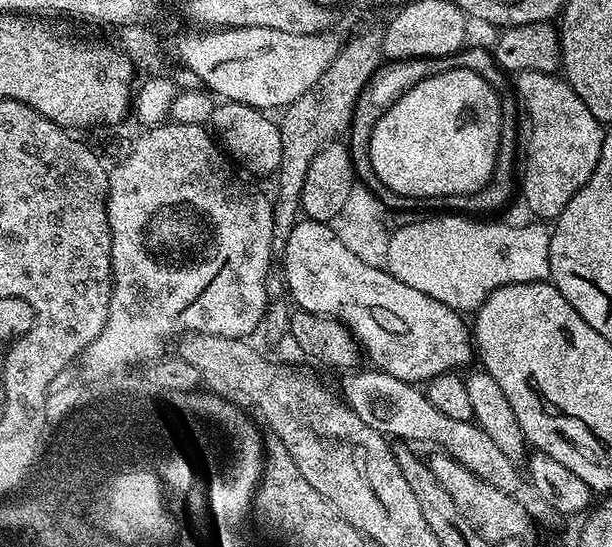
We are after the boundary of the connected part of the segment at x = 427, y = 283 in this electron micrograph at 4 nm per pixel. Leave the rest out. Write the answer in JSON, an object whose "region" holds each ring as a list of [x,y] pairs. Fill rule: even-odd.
{"region":[[[427,215],[422,219],[411,219],[408,225],[403,225],[399,230],[390,234],[388,243],[388,259],[386,270],[397,279],[401,279],[401,283],[409,283],[409,287],[413,287],[416,291],[422,291],[423,294],[429,295],[429,299],[437,299],[437,303],[445,303],[456,311],[474,311],[485,303],[485,299],[493,291],[497,291],[506,285],[513,283],[537,283],[550,278],[551,268],[549,267],[549,243],[551,242],[551,229],[546,224],[535,223],[539,225],[502,225],[501,222],[495,221],[499,219],[476,219],[471,215]]]}

